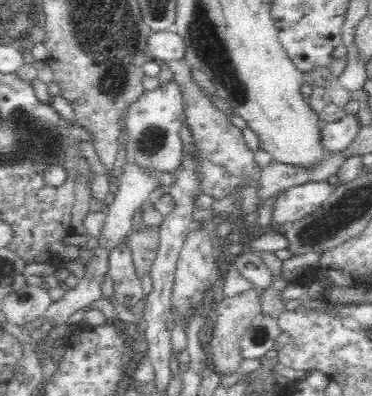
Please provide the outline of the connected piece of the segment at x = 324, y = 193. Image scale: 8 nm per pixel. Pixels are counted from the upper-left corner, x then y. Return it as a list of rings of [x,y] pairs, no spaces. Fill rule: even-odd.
[[[310,182],[281,192],[272,207],[271,222],[288,227],[295,221],[314,213],[333,193],[334,182]]]

